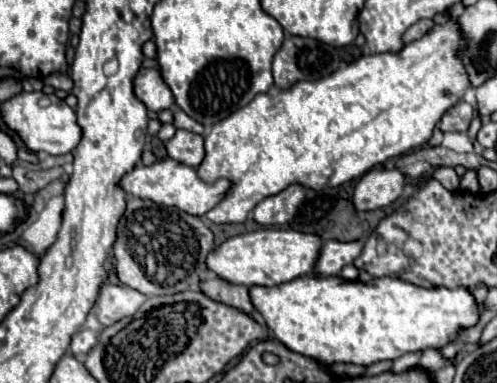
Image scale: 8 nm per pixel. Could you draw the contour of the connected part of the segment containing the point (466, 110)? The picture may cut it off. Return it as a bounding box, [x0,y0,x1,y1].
[439,101,475,131]

